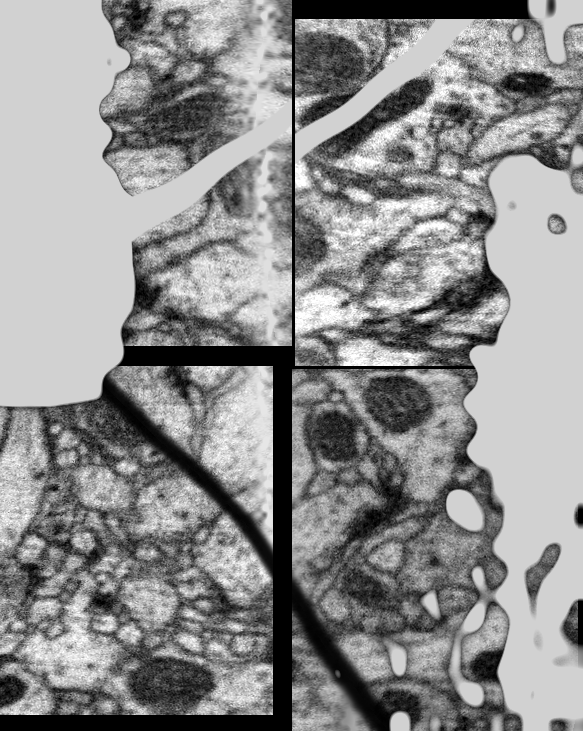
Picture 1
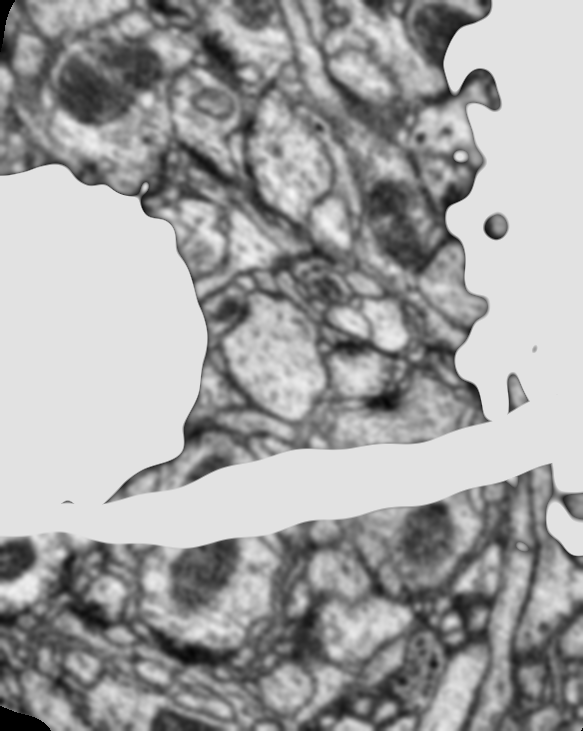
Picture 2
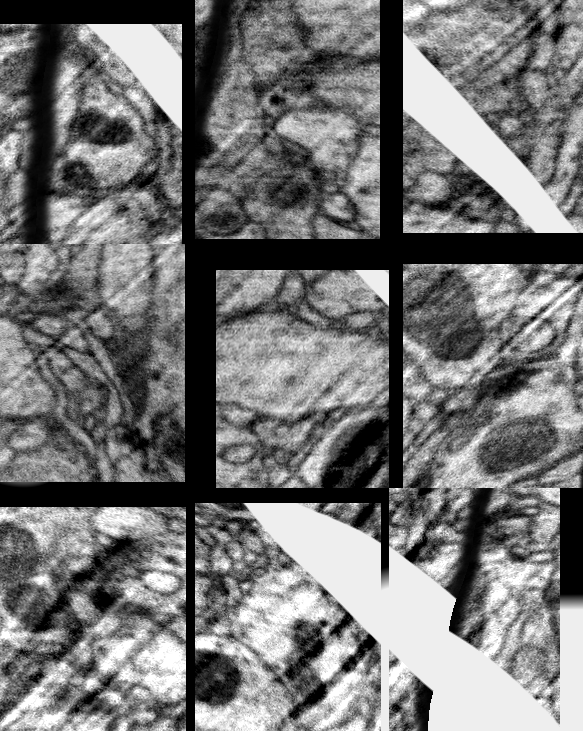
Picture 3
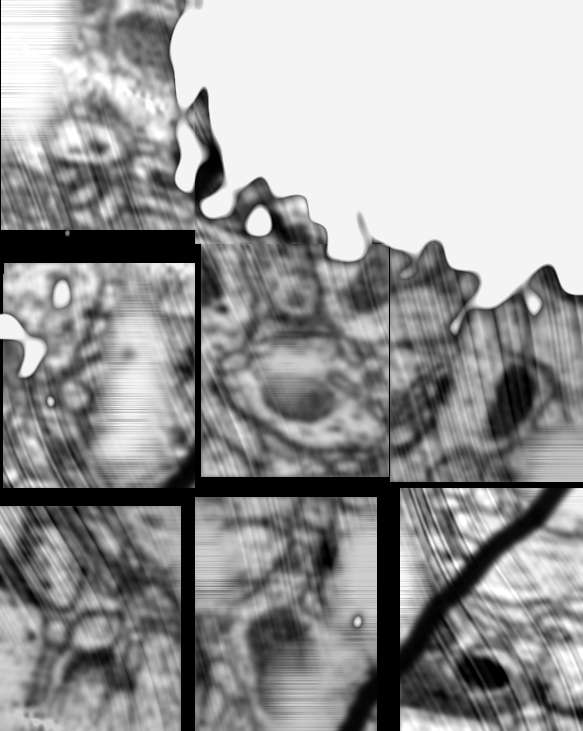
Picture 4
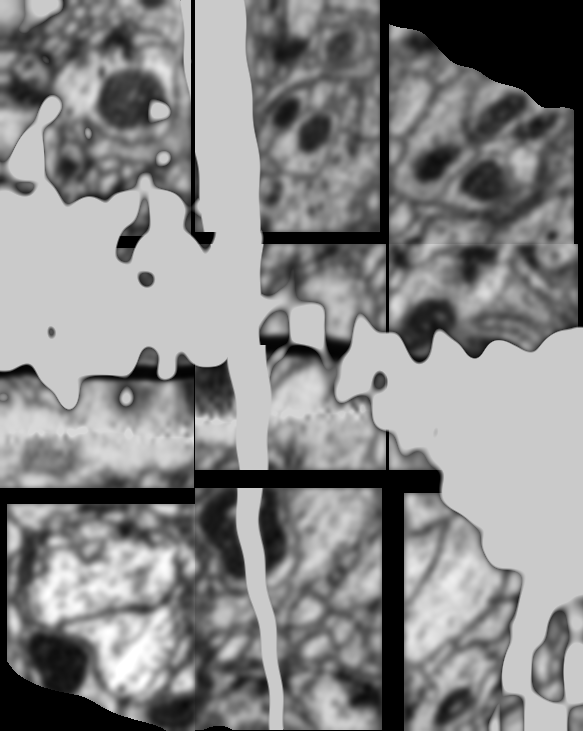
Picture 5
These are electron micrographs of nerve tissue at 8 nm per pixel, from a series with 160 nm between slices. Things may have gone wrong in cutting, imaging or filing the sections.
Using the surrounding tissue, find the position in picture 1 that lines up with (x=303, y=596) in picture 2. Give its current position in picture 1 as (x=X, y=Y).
(x=192, y=508)

